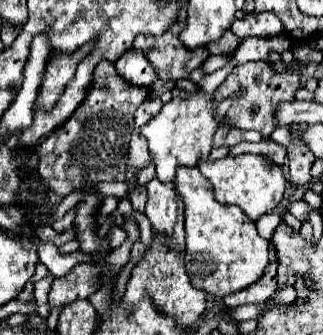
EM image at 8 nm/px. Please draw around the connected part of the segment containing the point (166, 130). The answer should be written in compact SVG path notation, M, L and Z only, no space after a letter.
M203 91L191 93L187 99L175 97L171 103L163 105L161 113L155 115L145 127L141 127L141 137L147 139L149 151L153 155L157 179L161 183L171 183L175 177L175 169L181 165L199 165L199 161L205 161L213 149L213 133L219 127L229 103L233 103L235 97L229 97L225 101L215 101L213 95L205 95Z

